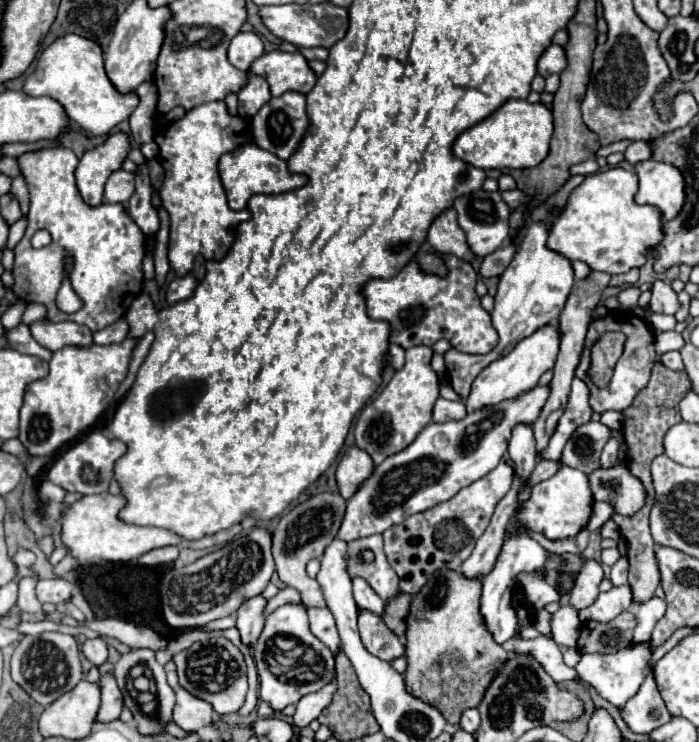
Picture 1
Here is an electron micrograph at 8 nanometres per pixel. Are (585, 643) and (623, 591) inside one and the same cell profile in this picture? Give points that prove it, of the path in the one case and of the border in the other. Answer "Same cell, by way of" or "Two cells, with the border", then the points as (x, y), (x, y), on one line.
Two cells, with the border (582, 623), (595, 621), (607, 624), (607, 622), (611, 622), (621, 612), (631, 610)

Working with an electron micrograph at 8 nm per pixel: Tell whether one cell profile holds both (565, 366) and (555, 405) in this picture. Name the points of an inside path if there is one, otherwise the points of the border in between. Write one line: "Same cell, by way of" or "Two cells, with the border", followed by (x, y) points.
Same cell, by way of (557, 385)

